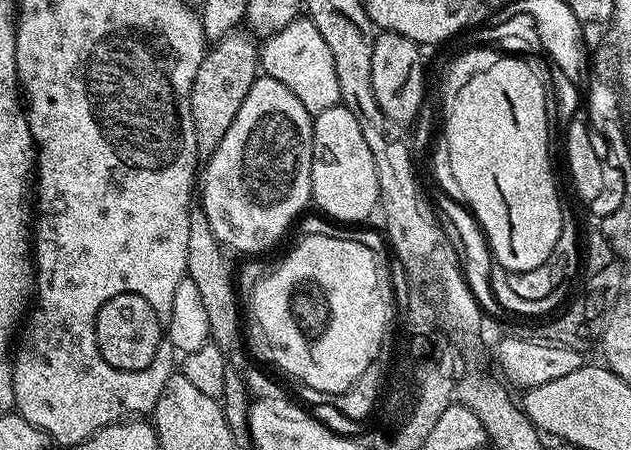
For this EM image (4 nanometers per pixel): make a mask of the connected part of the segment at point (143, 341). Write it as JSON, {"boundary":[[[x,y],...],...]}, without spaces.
{"boundary":[[[117,294],[99,308],[96,315],[96,344],[103,360],[127,372],[146,369],[163,342],[163,321],[142,295]]]}

